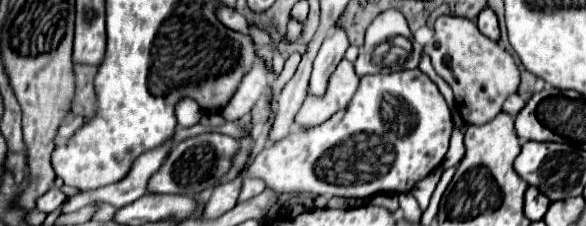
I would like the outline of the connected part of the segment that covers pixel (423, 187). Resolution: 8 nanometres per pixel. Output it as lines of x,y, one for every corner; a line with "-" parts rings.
434,170
428,178
424,178
424,182
418,182
418,184
414,186
412,194
414,194
414,198
418,200
420,210
426,210
426,208
428,208
430,198
432,198
432,192
434,192
434,188
436,188
440,176
442,176
442,170

